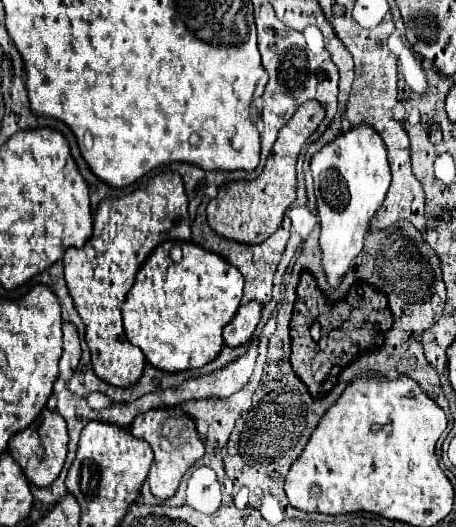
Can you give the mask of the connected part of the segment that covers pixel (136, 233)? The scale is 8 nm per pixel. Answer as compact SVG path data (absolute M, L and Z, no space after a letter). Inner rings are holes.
M165 171L155 175L145 187L125 195L123 199L103 199L95 211L93 217L93 237L83 245L83 247L71 247L63 255L63 267L65 267L65 281L69 287L69 293L75 301L75 309L81 315L85 323L85 341L91 349L91 361L93 369L99 379L115 385L115 387L129 387L133 385L145 367L145 357L143 351L133 347L123 331L121 323L121 305L125 301L127 291L133 285L133 277L139 271L139 265L151 255L151 251L161 245L163 241L189 241L191 239L191 219L189 213L185 215L187 209L187 195L183 187L183 179L177 173Z

